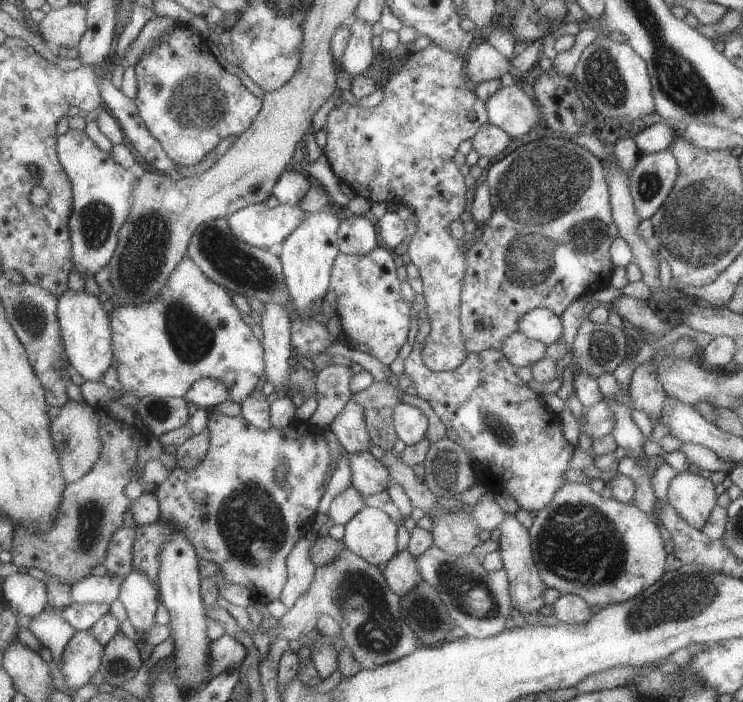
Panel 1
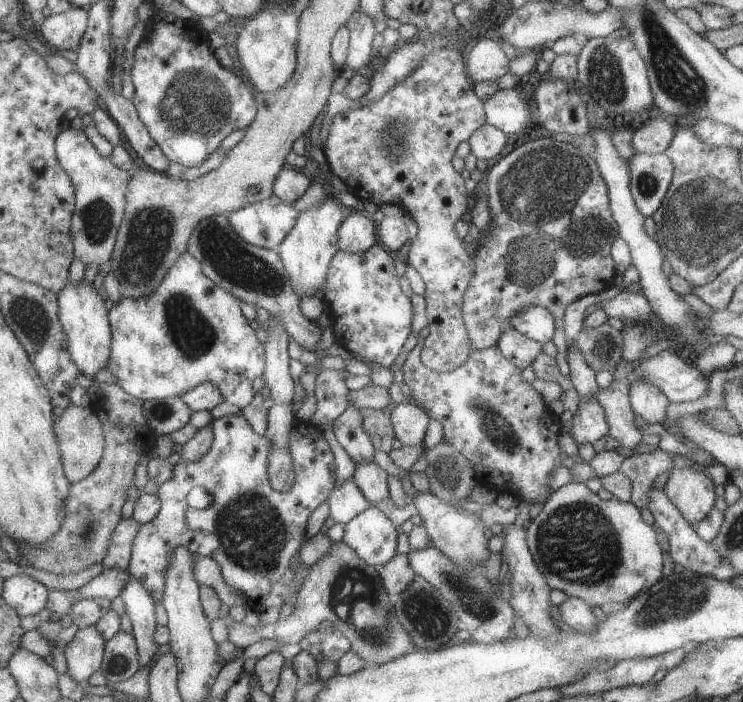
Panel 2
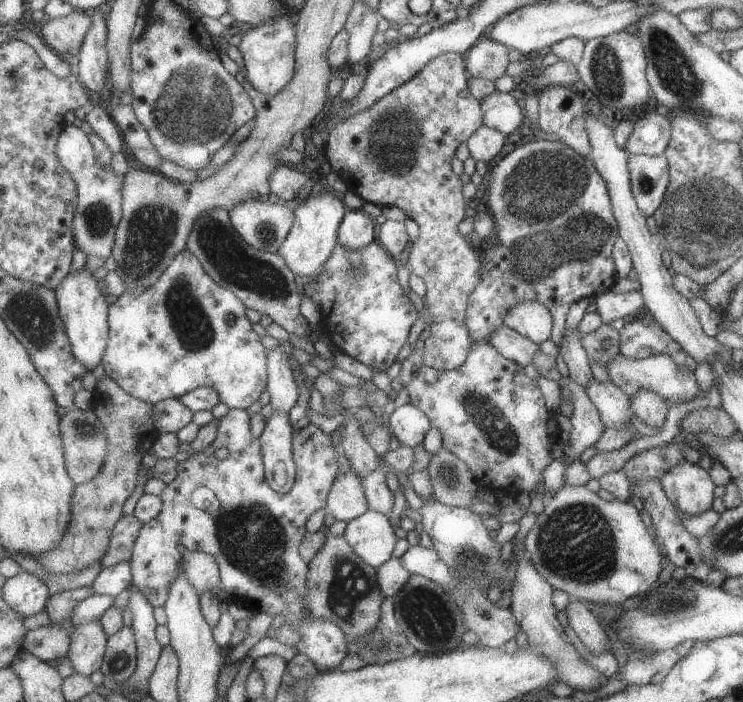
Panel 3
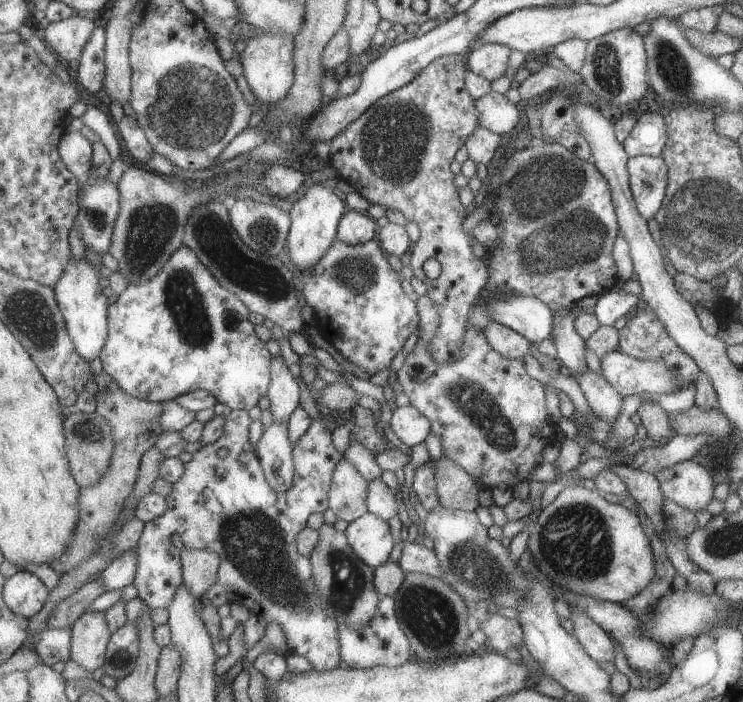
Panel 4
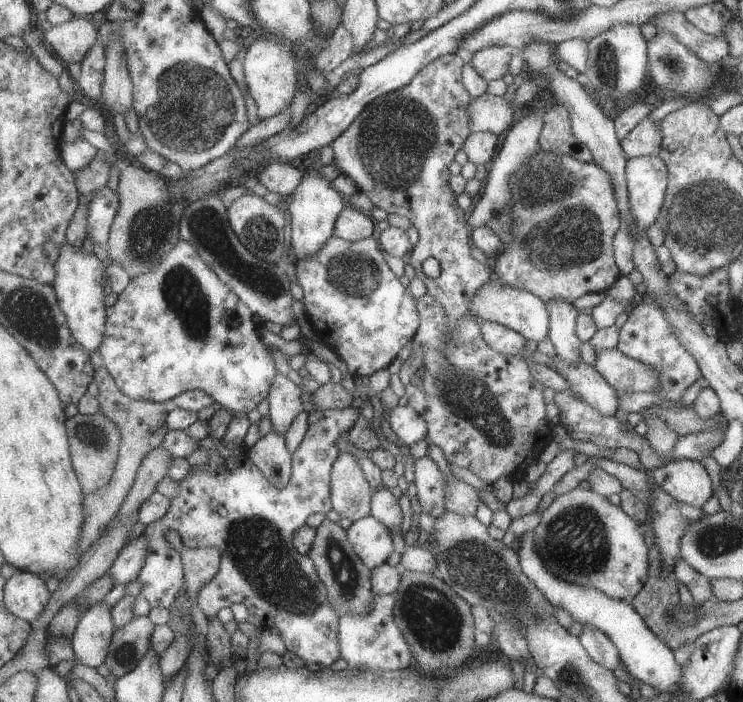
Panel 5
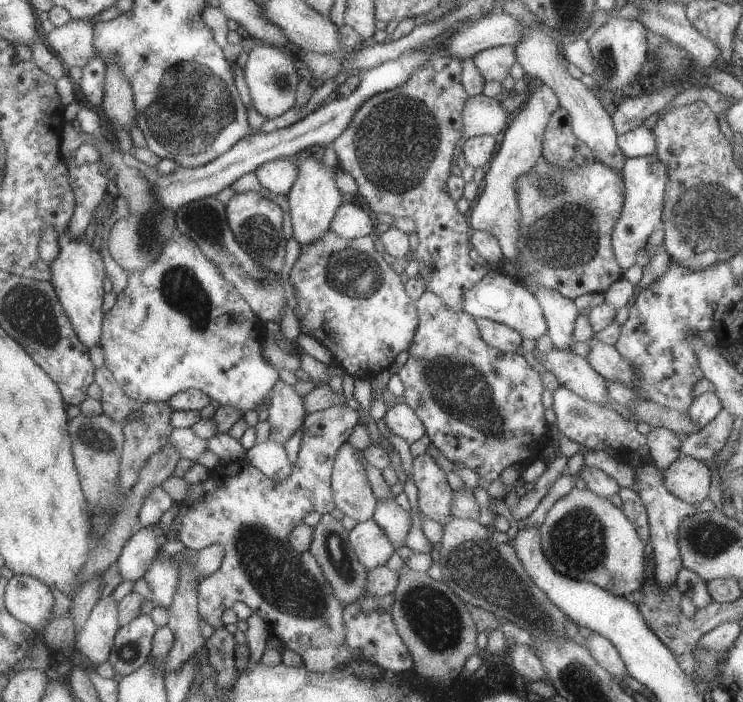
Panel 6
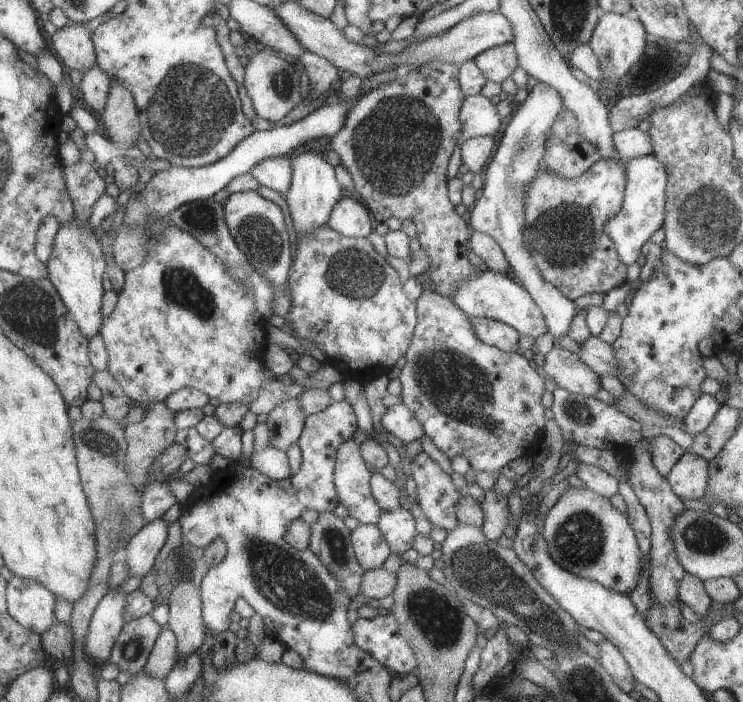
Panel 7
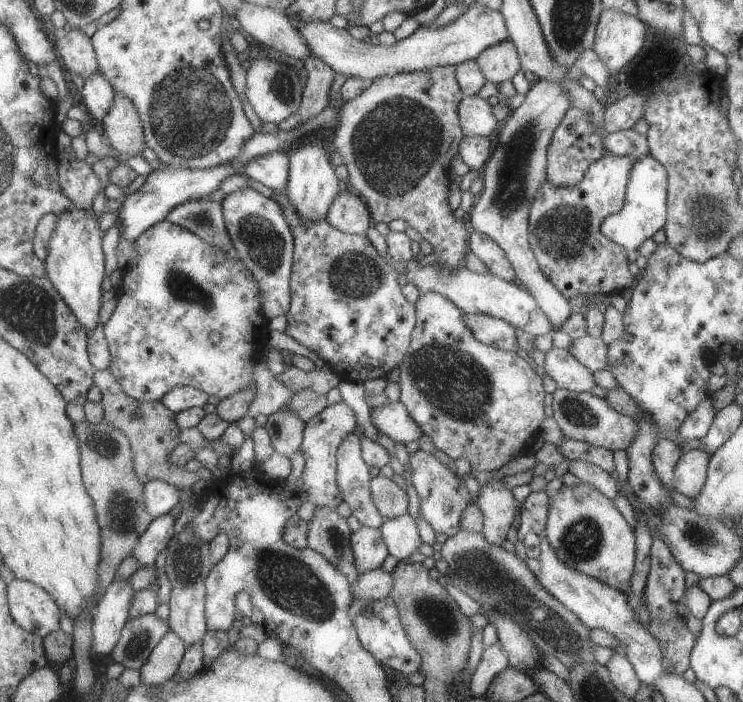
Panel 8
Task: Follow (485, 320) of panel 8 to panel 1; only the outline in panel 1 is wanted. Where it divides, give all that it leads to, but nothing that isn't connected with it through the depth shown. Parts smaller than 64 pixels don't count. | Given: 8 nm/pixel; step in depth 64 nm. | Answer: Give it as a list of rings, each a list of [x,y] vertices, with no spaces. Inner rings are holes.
[[[516,330],[504,340],[501,350],[517,367],[531,367],[537,360],[544,358],[546,348],[543,342],[528,338]]]

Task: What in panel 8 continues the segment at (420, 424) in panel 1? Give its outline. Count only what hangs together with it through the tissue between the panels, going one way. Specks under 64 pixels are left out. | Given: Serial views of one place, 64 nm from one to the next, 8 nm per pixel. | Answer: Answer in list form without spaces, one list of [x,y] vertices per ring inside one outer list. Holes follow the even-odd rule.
[[[402,400],[372,409],[372,423],[379,432],[404,445],[420,440],[425,433]]]

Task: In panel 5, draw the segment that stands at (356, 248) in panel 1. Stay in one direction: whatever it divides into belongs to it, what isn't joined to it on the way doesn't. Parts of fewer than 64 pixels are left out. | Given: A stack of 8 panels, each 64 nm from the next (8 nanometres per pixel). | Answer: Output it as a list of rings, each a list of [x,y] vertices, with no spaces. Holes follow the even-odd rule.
[[[348,203],[336,225],[336,235],[349,241],[361,241],[372,237],[376,223],[370,212]]]

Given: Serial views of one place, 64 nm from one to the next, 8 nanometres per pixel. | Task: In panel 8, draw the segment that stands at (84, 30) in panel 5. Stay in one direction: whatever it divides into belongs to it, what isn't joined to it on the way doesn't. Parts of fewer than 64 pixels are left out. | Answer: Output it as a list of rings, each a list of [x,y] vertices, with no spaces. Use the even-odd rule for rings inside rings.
[[[74,27],[57,29],[56,33],[62,62],[72,73],[89,79],[96,73],[104,72],[93,37],[89,38],[84,30]]]

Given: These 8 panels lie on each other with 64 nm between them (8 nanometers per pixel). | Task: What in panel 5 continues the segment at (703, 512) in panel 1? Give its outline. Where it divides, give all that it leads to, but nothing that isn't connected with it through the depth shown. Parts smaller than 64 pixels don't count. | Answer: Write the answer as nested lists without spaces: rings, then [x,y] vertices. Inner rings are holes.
[[[692,458],[674,459],[646,473],[670,496],[699,509],[714,492],[706,468]]]

